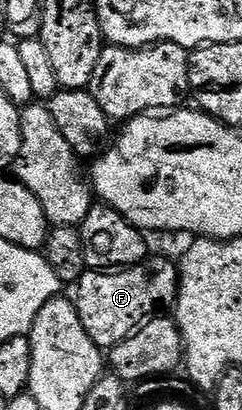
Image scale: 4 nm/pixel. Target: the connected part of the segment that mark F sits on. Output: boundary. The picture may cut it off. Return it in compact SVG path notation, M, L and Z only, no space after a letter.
M153 258L140 262L136 266L127 266L113 272L87 270L78 279L76 283L78 315L84 324L84 332L88 332L90 339L100 348L112 348L116 344L120 344L130 337L139 326L163 312L169 311L175 305L178 299L179 267L173 261L170 263L166 258Z

